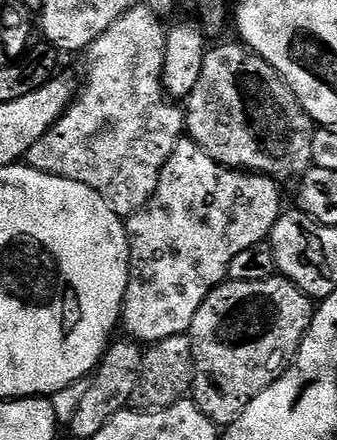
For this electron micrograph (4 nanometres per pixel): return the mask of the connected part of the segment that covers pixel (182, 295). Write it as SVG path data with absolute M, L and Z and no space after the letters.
M179 140L161 171L157 191L151 200L125 221L127 242L131 248L131 278L127 281L121 314L122 328L127 328L126 336L140 343L184 336L190 330L201 303L205 303L209 294L227 280L229 263L233 263L233 258L253 247L253 243L270 238L271 228L284 208L279 189L280 182L272 177L231 169L214 161L197 142Z

